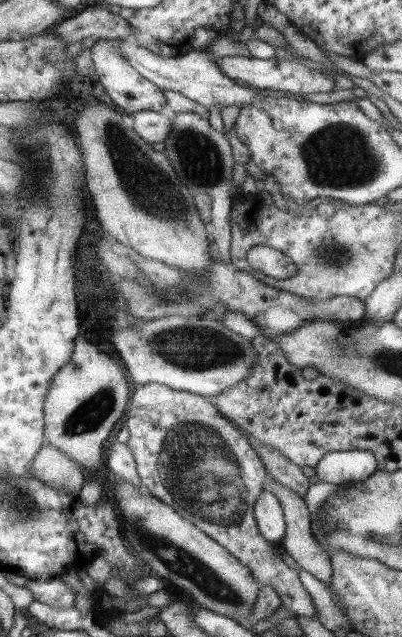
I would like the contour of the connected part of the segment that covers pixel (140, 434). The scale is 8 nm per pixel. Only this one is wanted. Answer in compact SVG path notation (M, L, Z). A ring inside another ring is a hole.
M160 383L136 384L134 387L134 395L125 411L128 416L126 425L130 433L127 445L134 455L144 488L158 500L170 504L178 514L232 553L240 563L248 565L260 588L266 585L274 587L286 609L293 611L296 616L316 620L314 601L304 589L299 573L290 568L282 560L280 551L276 552L270 541L260 534L254 507L260 493L265 490L268 475L252 441L203 396L174 390Z

